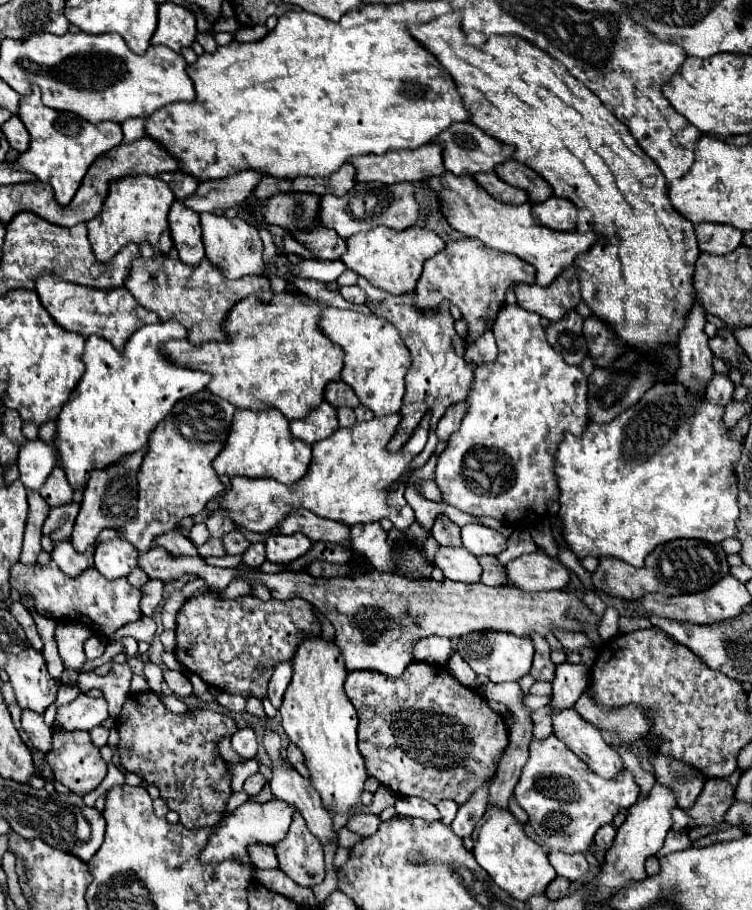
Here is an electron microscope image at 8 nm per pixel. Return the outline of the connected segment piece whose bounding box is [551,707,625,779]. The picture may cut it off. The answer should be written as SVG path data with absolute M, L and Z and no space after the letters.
M573 707L569 709L553 709L553 735L565 741L573 753L577 753L597 775L615 777L625 765L619 755L603 741L599 729L593 727L587 719L581 719Z

